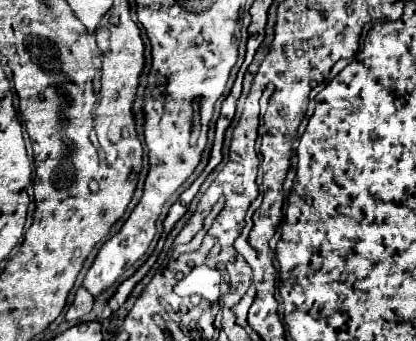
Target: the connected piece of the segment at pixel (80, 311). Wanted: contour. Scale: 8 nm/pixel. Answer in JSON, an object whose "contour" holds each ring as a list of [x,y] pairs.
{"contour":[[[81,287],[77,291],[77,295],[75,295],[73,305],[67,309],[67,319],[73,321],[73,319],[81,319],[83,315],[87,315],[91,311],[91,307],[93,307],[93,301],[95,301],[93,295],[89,295],[89,291]]]}

